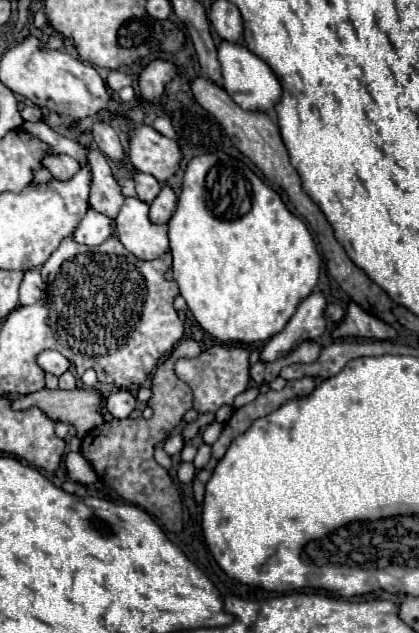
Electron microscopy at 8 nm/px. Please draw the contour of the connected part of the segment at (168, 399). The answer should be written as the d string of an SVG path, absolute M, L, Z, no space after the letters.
M183 339L173 349L173 353L157 367L151 383L151 399L149 407L153 409L151 419L113 419L109 423L103 423L95 427L91 433L87 433L81 441L81 453L91 463L95 473L123 499L129 503L145 509L149 515L153 515L167 531L181 531L183 529L183 511L181 511L181 499L179 493L167 473L155 459L153 449L157 443L165 441L173 429L183 419L183 413L193 407L193 395L191 389L175 377L173 365L181 357L197 357L201 353L201 347L195 339Z

